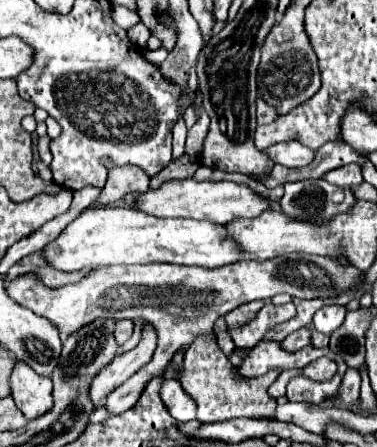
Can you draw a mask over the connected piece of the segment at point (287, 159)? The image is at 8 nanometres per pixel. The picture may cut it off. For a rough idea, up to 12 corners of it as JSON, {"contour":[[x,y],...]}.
{"contour":[[298,141],[276,143],[264,153],[284,167],[304,167],[314,151]]}

